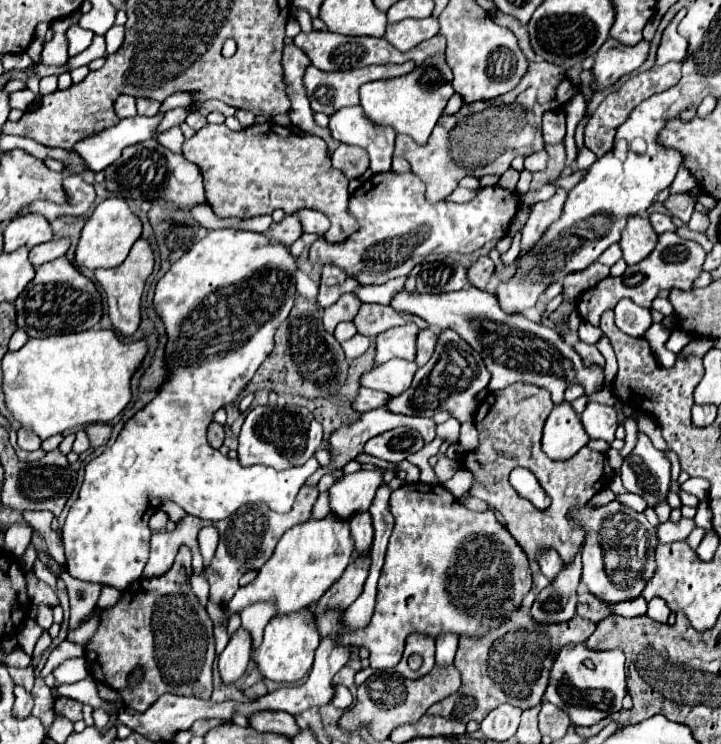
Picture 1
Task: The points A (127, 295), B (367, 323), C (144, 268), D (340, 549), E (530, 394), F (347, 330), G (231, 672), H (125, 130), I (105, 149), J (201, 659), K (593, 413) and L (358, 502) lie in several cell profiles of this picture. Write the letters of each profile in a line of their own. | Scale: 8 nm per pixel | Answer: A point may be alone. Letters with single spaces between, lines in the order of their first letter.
A C
B
D
E
F
G
H I
J
K
L

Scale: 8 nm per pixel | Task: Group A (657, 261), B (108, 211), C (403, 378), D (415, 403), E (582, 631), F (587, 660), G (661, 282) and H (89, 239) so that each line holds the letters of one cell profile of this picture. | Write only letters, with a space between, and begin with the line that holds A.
A G
B H
C
D
E
F

